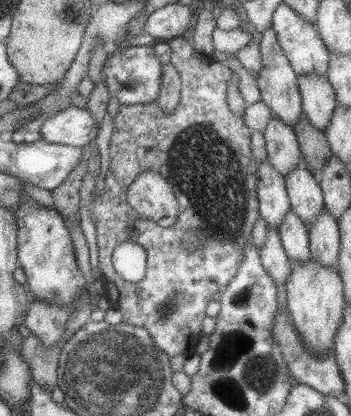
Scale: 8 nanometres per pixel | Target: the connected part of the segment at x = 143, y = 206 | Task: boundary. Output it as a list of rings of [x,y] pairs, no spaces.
[[[141,172],[127,188],[127,203],[135,213],[152,219],[161,227],[171,227],[177,221],[179,204],[172,185],[155,172]]]

